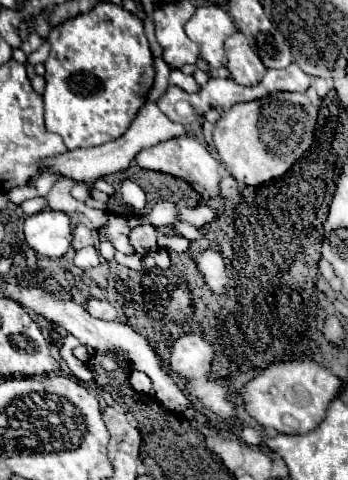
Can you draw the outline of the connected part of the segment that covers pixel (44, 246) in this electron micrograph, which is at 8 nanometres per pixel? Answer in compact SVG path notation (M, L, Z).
M45 210L27 216L23 234L31 250L53 260L59 260L71 246L69 216L57 210Z

